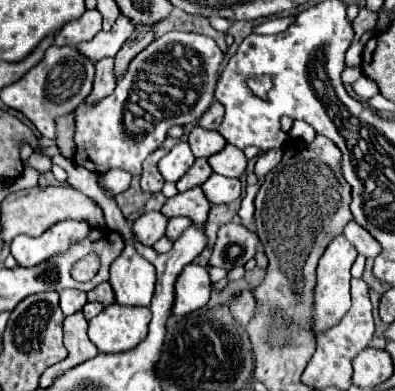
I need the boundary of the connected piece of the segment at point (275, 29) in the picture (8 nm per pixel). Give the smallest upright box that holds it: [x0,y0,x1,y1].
[256,17,294,33]

